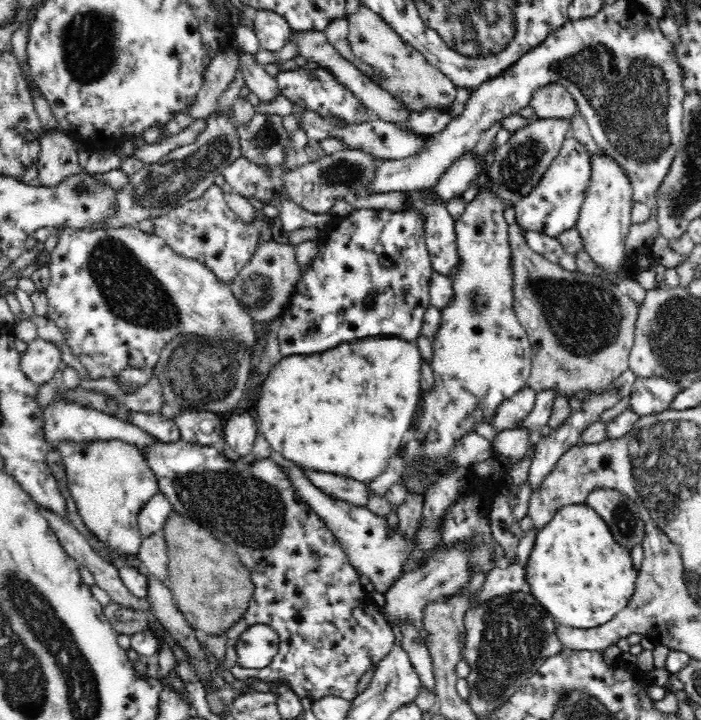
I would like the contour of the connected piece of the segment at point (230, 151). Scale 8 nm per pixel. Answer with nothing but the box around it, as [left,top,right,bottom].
[89,115,240,230]

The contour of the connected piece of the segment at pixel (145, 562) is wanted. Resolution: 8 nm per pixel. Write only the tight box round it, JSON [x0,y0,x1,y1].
[137,529,169,581]

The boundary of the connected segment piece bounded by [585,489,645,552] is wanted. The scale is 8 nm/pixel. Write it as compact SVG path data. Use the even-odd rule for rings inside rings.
M598 489L589 494L586 505L592 507L606 521L618 544L631 550L641 545L645 537L645 524L636 506L626 495L610 489Z

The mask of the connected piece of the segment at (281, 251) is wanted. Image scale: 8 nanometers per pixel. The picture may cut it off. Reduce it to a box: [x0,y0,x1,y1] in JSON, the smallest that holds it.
[229,242,301,322]

